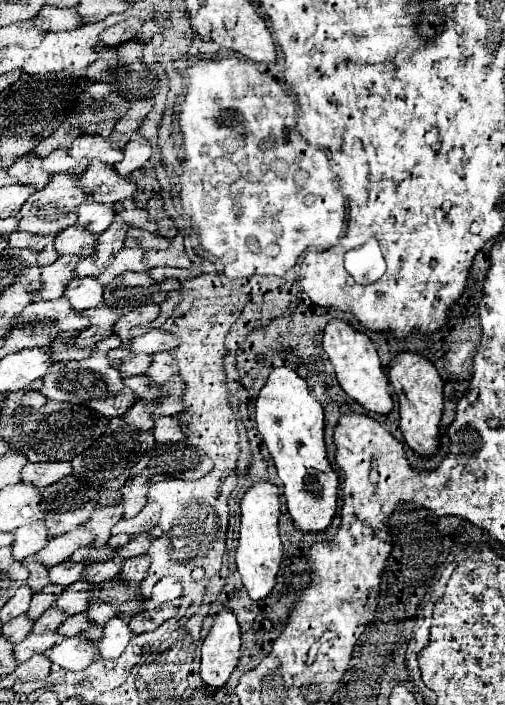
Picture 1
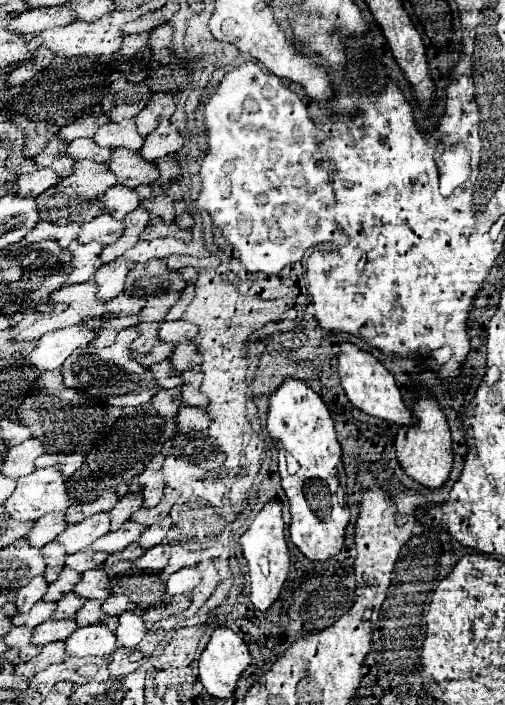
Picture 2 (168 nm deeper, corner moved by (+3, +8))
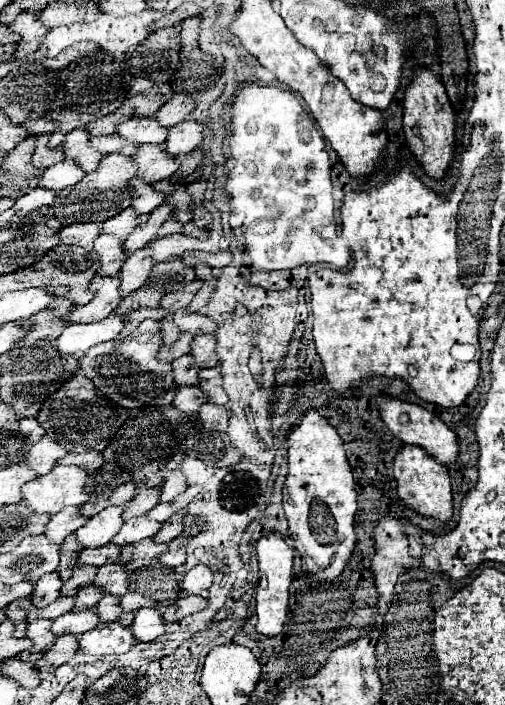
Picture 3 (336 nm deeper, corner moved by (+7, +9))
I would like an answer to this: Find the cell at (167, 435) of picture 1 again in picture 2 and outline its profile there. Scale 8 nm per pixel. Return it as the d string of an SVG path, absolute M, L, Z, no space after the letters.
M181 406L177 416L177 432L195 432L195 430L205 430L209 426L209 418L201 408L193 406Z

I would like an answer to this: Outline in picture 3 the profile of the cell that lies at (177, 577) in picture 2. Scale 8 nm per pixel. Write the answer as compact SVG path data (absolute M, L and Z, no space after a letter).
M197 565L183 575L181 595L203 595L213 585L213 573L207 565Z

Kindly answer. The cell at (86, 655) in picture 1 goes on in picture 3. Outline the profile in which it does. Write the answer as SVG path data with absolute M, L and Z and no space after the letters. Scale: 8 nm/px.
M109 623L101 629L91 629L79 635L79 645L83 653L91 655L119 655L129 651L137 643L135 635L131 635L129 627L121 623Z

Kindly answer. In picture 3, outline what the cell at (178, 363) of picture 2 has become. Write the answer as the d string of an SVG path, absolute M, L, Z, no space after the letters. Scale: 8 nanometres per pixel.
M197 335L193 341L193 351L191 355L195 357L195 363L203 367L215 367L219 363L215 355L215 337L213 335Z

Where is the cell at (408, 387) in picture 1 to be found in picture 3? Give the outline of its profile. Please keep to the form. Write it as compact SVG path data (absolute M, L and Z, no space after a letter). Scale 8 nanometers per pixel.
M403 445L403 449L399 449L393 467L395 467L397 493L399 493L399 499L405 503L405 507L413 509L423 517L435 517L441 523L451 521L453 497L451 497L451 479L449 479L447 467L439 465L423 449L411 447L411 445Z

